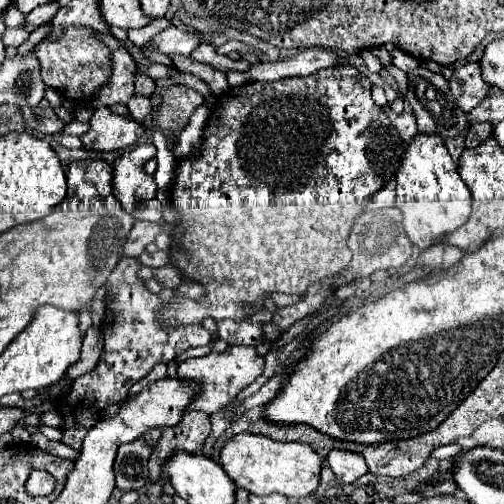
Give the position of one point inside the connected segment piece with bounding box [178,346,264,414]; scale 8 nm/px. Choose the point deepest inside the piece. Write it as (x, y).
(222, 375)

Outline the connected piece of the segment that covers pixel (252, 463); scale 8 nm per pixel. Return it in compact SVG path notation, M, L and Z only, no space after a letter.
M242 432L228 440L228 444L220 450L220 466L234 480L236 486L246 488L250 494L266 496L266 494L282 494L294 498L310 496L320 484L320 470L324 458L320 458L310 446L300 442L274 442L264 436L254 436Z

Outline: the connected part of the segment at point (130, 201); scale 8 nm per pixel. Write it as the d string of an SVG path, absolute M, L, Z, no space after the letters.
M138 144L134 150L124 150L114 162L112 162L112 192L124 206L128 214L134 212L136 206L142 206L144 202L156 198L158 186L152 176L144 172L144 164L156 156L154 144Z

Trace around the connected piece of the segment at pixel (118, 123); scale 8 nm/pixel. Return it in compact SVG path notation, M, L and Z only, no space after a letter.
M106 106L96 108L90 118L90 130L80 138L86 150L114 152L134 146L144 130L136 120L126 120L112 114Z

